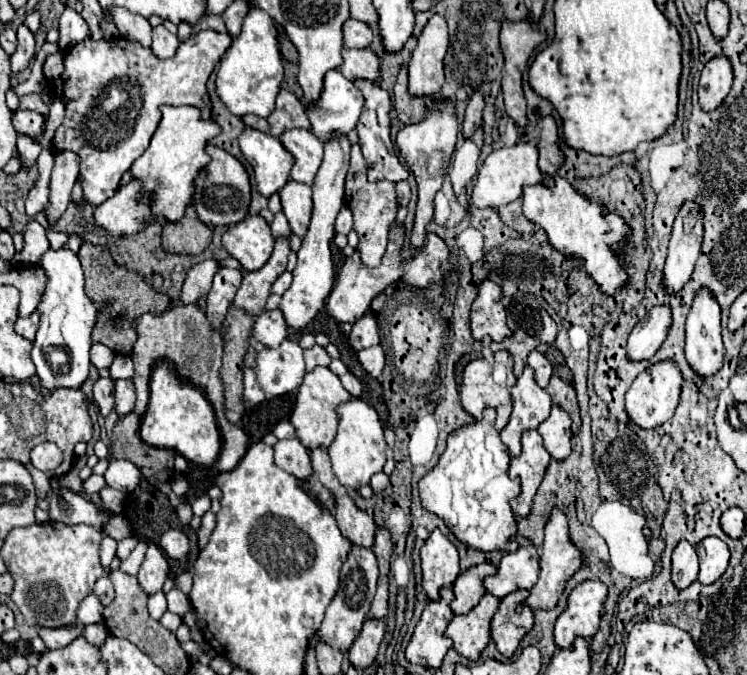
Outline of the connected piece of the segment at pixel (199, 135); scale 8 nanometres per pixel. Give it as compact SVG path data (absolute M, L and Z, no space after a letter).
M161 106L161 122L157 132L151 138L149 148L133 162L129 168L131 176L143 184L139 198L147 196L151 200L151 216L147 224L153 222L179 222L185 214L187 204L191 202L191 182L203 166L211 160L205 152L207 142L221 132L213 120L201 120L201 112L191 106Z

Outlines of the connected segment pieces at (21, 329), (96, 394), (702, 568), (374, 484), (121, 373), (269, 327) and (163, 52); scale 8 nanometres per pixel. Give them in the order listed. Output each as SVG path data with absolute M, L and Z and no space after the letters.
M33 312L27 318L17 318L15 322L15 332L27 340L35 340L35 330L39 328L39 312Z
M99 378L93 386L93 398L99 406L99 412L103 418L113 410L115 406L115 394L113 394L113 380L111 378Z
M709 536L703 538L697 544L697 556L699 556L699 582L701 584L713 584L721 578L729 564L729 548L723 540Z
M383 472L373 474L373 476L371 476L371 482L369 482L369 486L371 486L371 490L373 490L375 494L383 492L383 488L385 488L387 484L389 484L389 476L387 476L387 474L383 474Z
M117 354L113 364L109 366L109 376L113 380L121 380L121 378L133 378L133 362L129 356L121 356Z
M265 310L263 314L259 314L253 324L253 336L263 346L279 346L287 338L287 324L281 310Z
M165 26L153 28L153 44L151 50L157 58L171 58L179 48L179 38L171 34Z

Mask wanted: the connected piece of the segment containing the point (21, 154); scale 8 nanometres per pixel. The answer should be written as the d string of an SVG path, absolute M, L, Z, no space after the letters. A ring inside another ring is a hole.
M21 136L17 140L17 158L19 158L19 162L21 162L23 168L29 170L31 166L35 166L39 152L41 152L41 144L39 142L31 142L25 136Z

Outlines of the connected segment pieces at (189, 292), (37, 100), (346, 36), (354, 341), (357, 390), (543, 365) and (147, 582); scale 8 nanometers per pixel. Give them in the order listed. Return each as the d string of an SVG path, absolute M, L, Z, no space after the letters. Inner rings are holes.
M205 260L205 262L199 262L197 266L193 266L185 278L181 300L185 304L191 304L191 302L195 302L195 294L199 294L199 290L203 290L203 294L207 294L211 290L213 274L219 268L221 268L221 264L217 260Z
M25 94L19 98L19 110L33 110L43 118L49 116L49 104L43 102L41 94Z
M349 18L343 24L343 46L345 48L369 48L371 44L371 28L365 22Z
M371 312L361 316L353 324L351 334L349 334L349 344L353 346L353 350L363 350L363 348L379 344L379 328L377 328L375 316Z
M347 372L347 374L341 376L341 384L343 384L343 388L345 388L353 398L357 398L357 396L363 392L361 382L359 382L351 372Z
M533 350L533 352L527 356L527 364L535 370L535 374L533 374L535 382L537 382L541 388L547 388L549 378L551 378L551 374L553 374L553 368L551 368L549 360L547 360L541 352Z
M149 544L149 550L145 554L145 560L139 568L137 580L139 586L145 594L155 594L163 588L163 582L169 576L169 564L167 564L167 556L163 554L163 550L157 544Z

